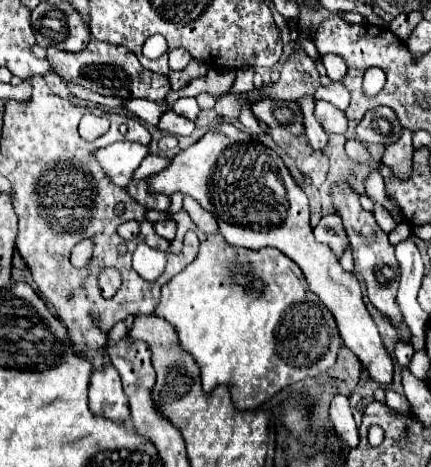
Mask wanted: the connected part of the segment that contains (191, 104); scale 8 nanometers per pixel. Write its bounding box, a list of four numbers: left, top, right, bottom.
[171,97,201,121]

